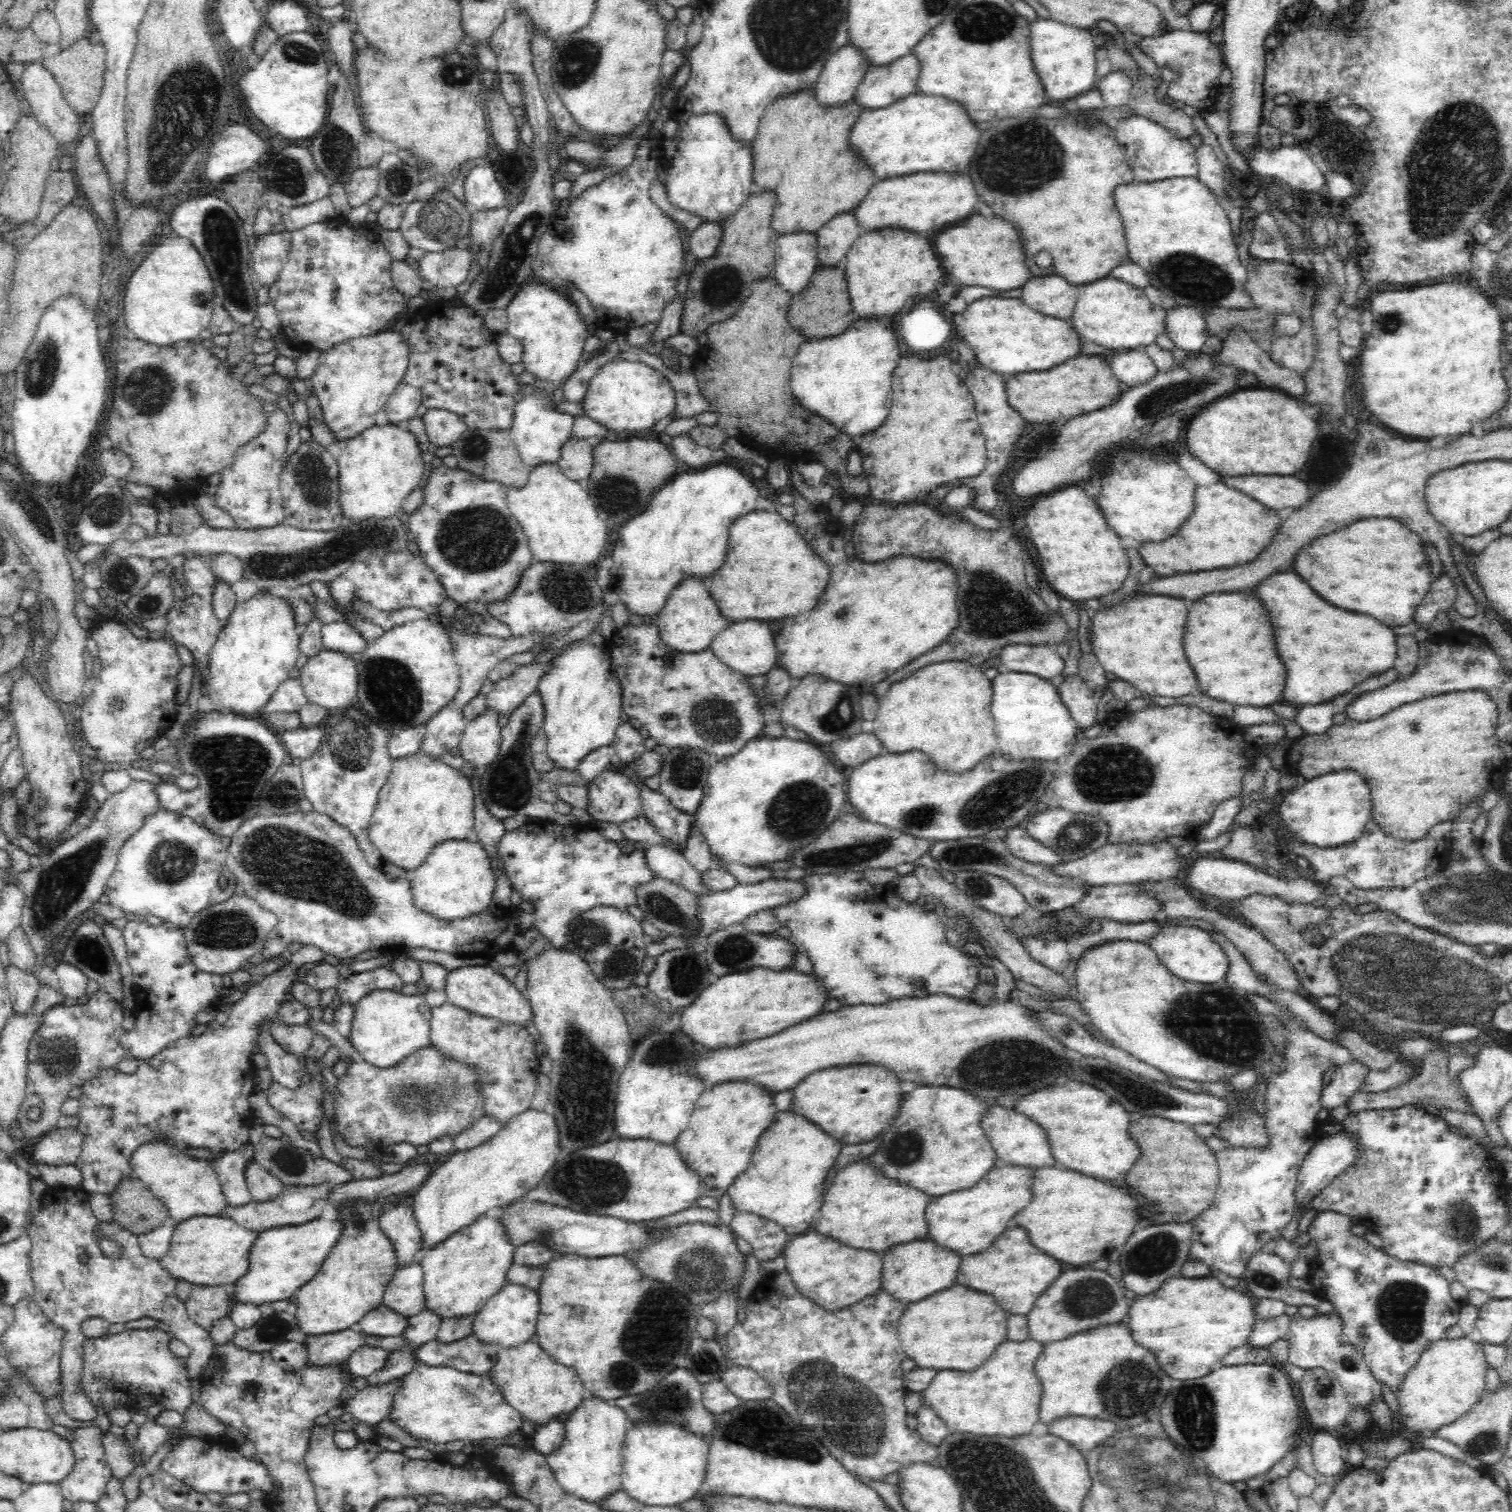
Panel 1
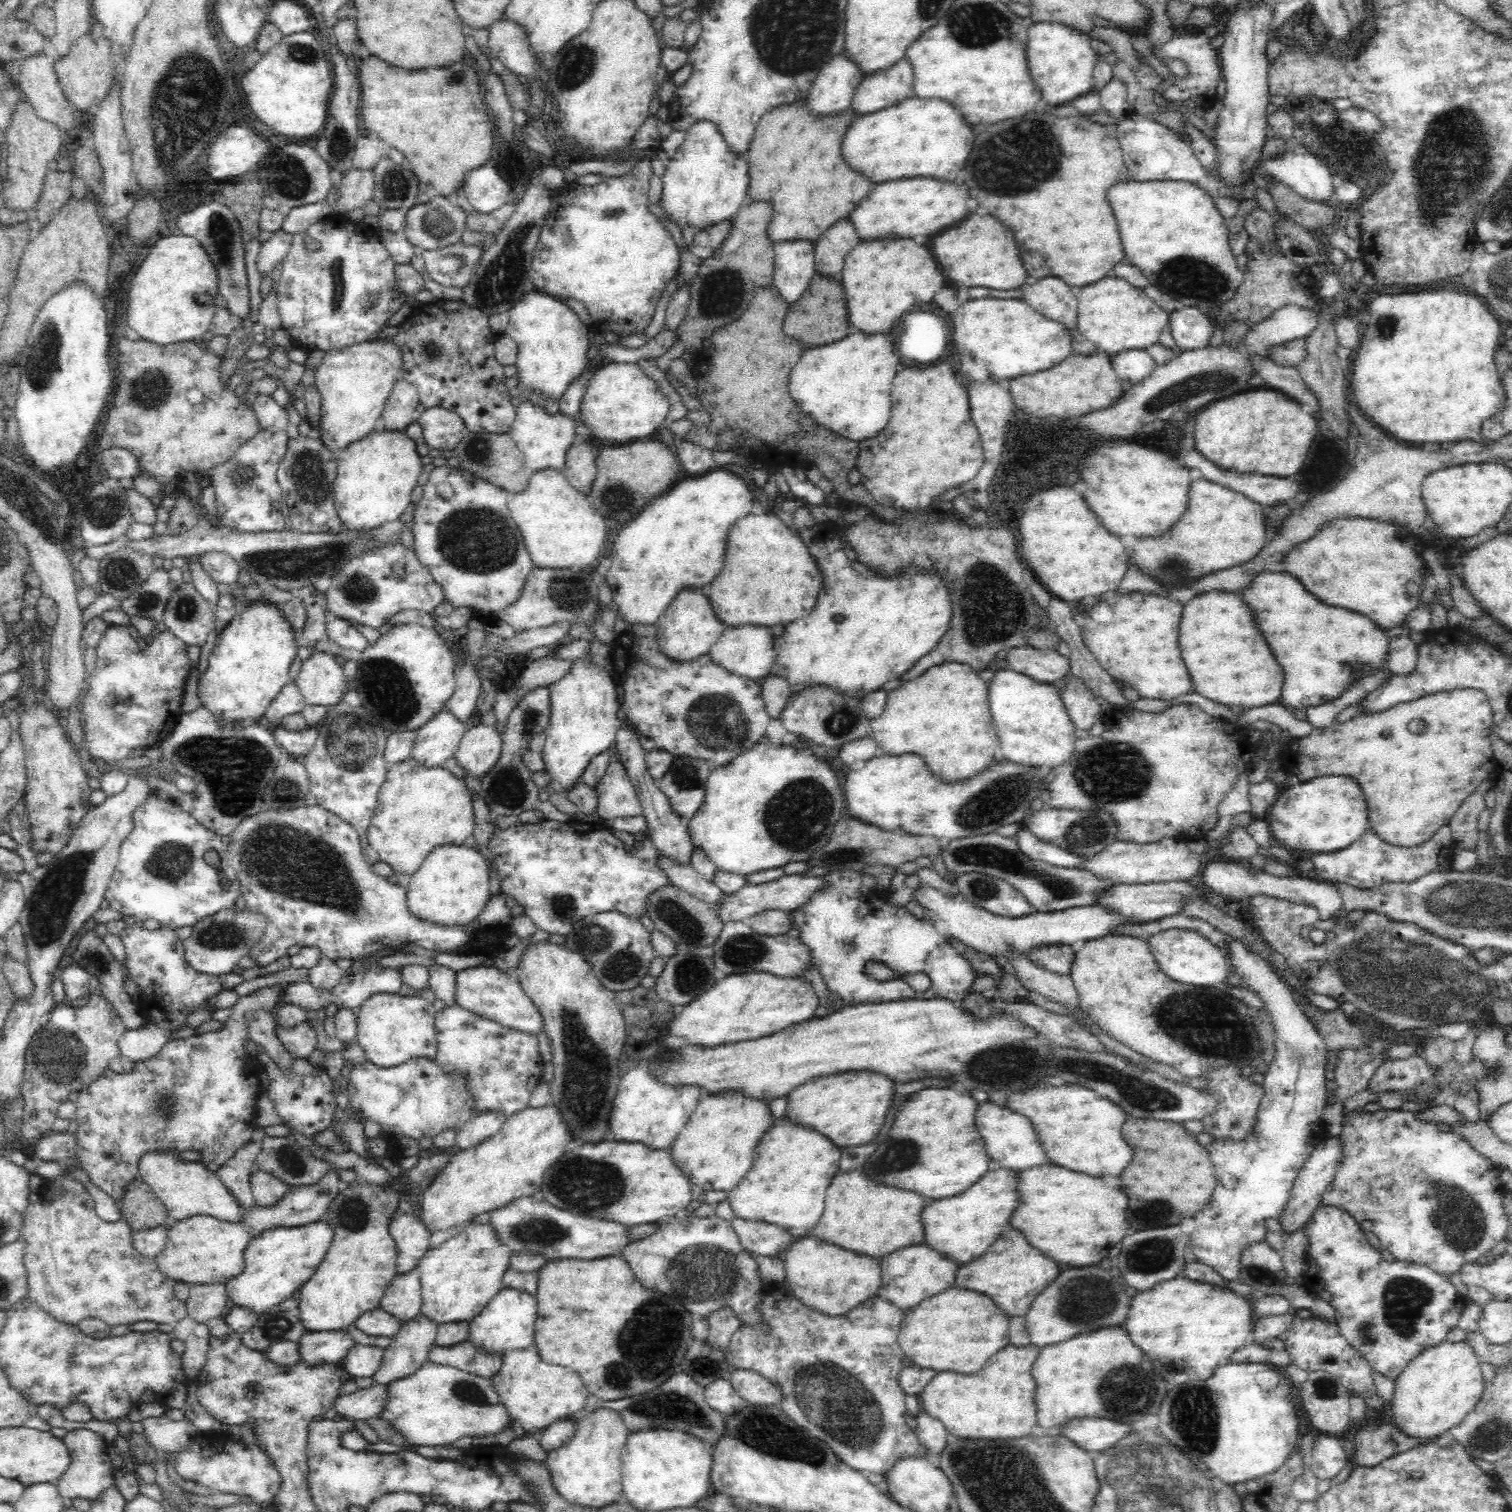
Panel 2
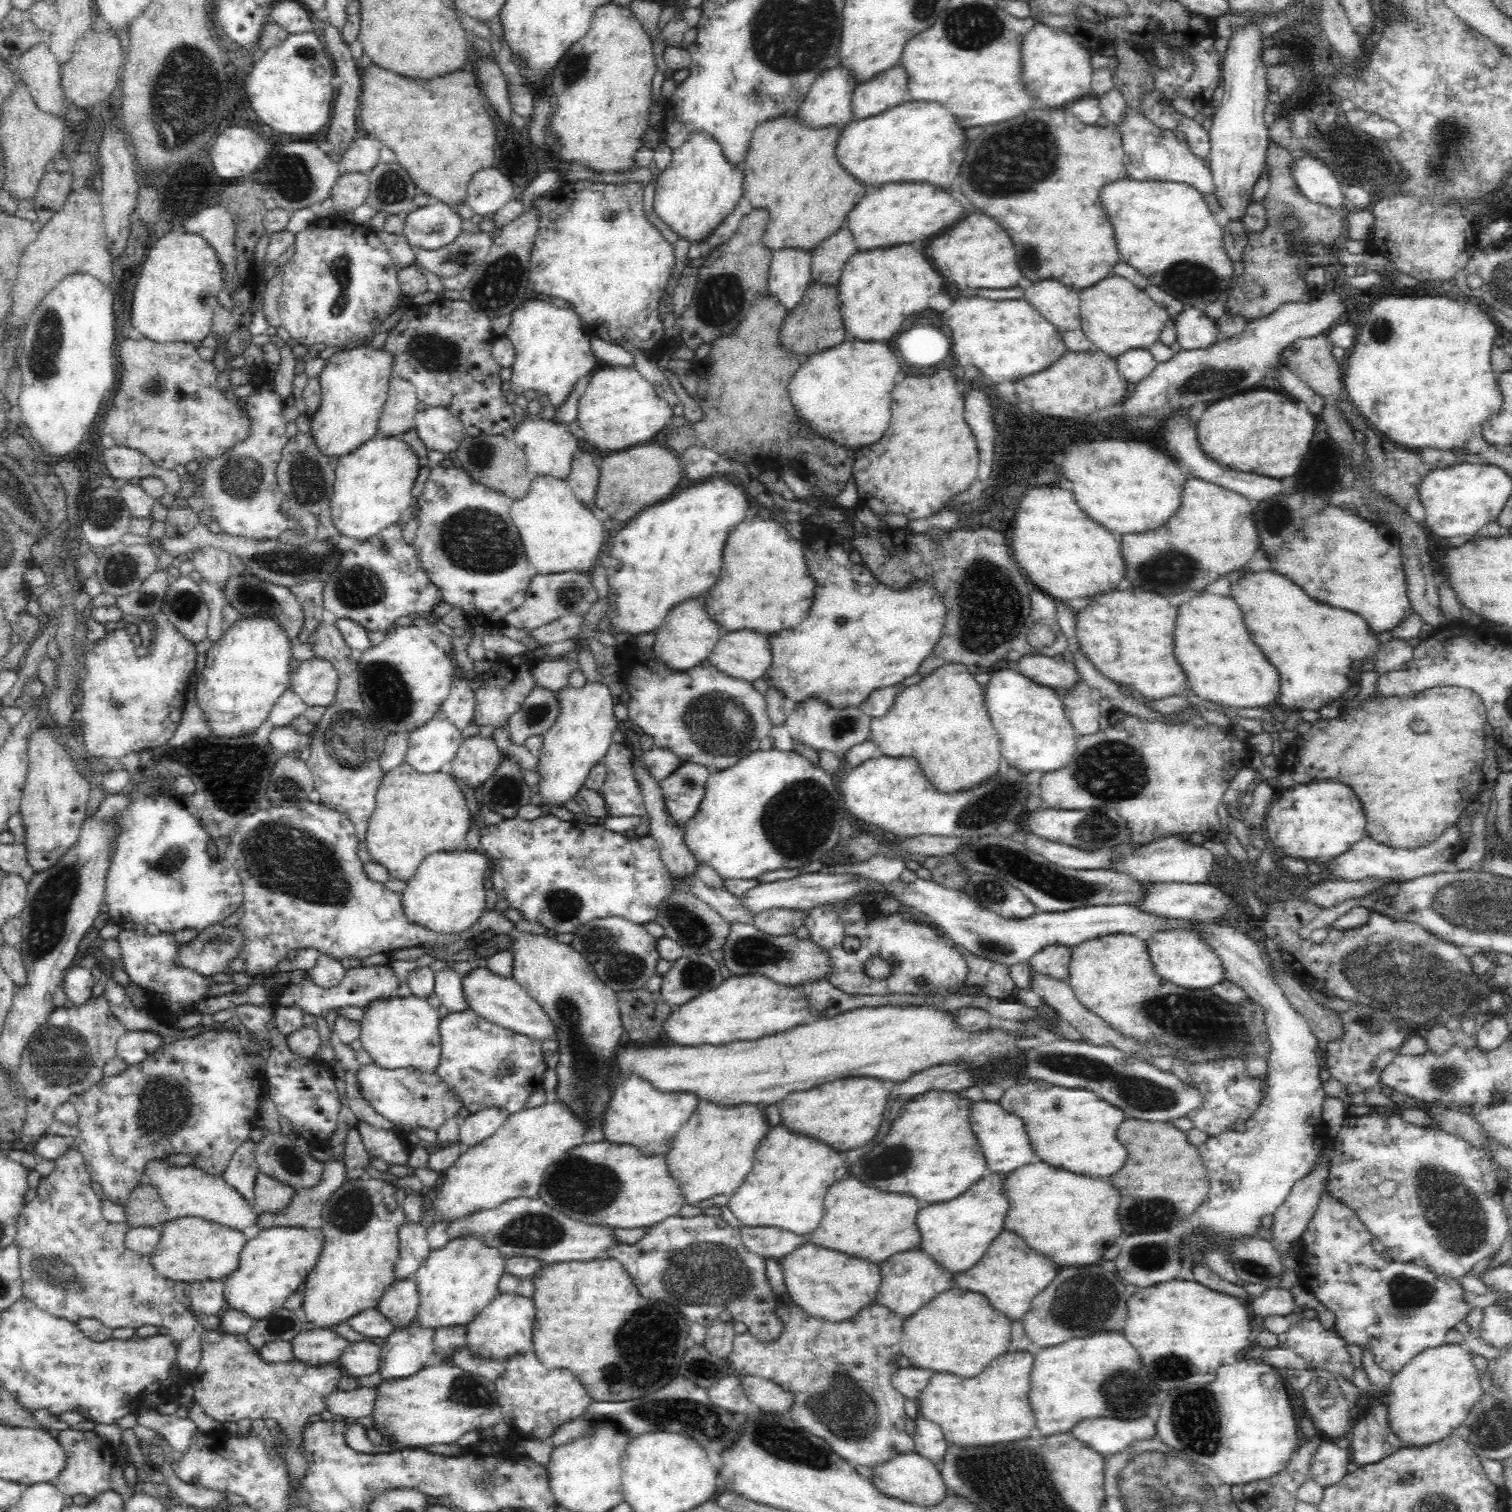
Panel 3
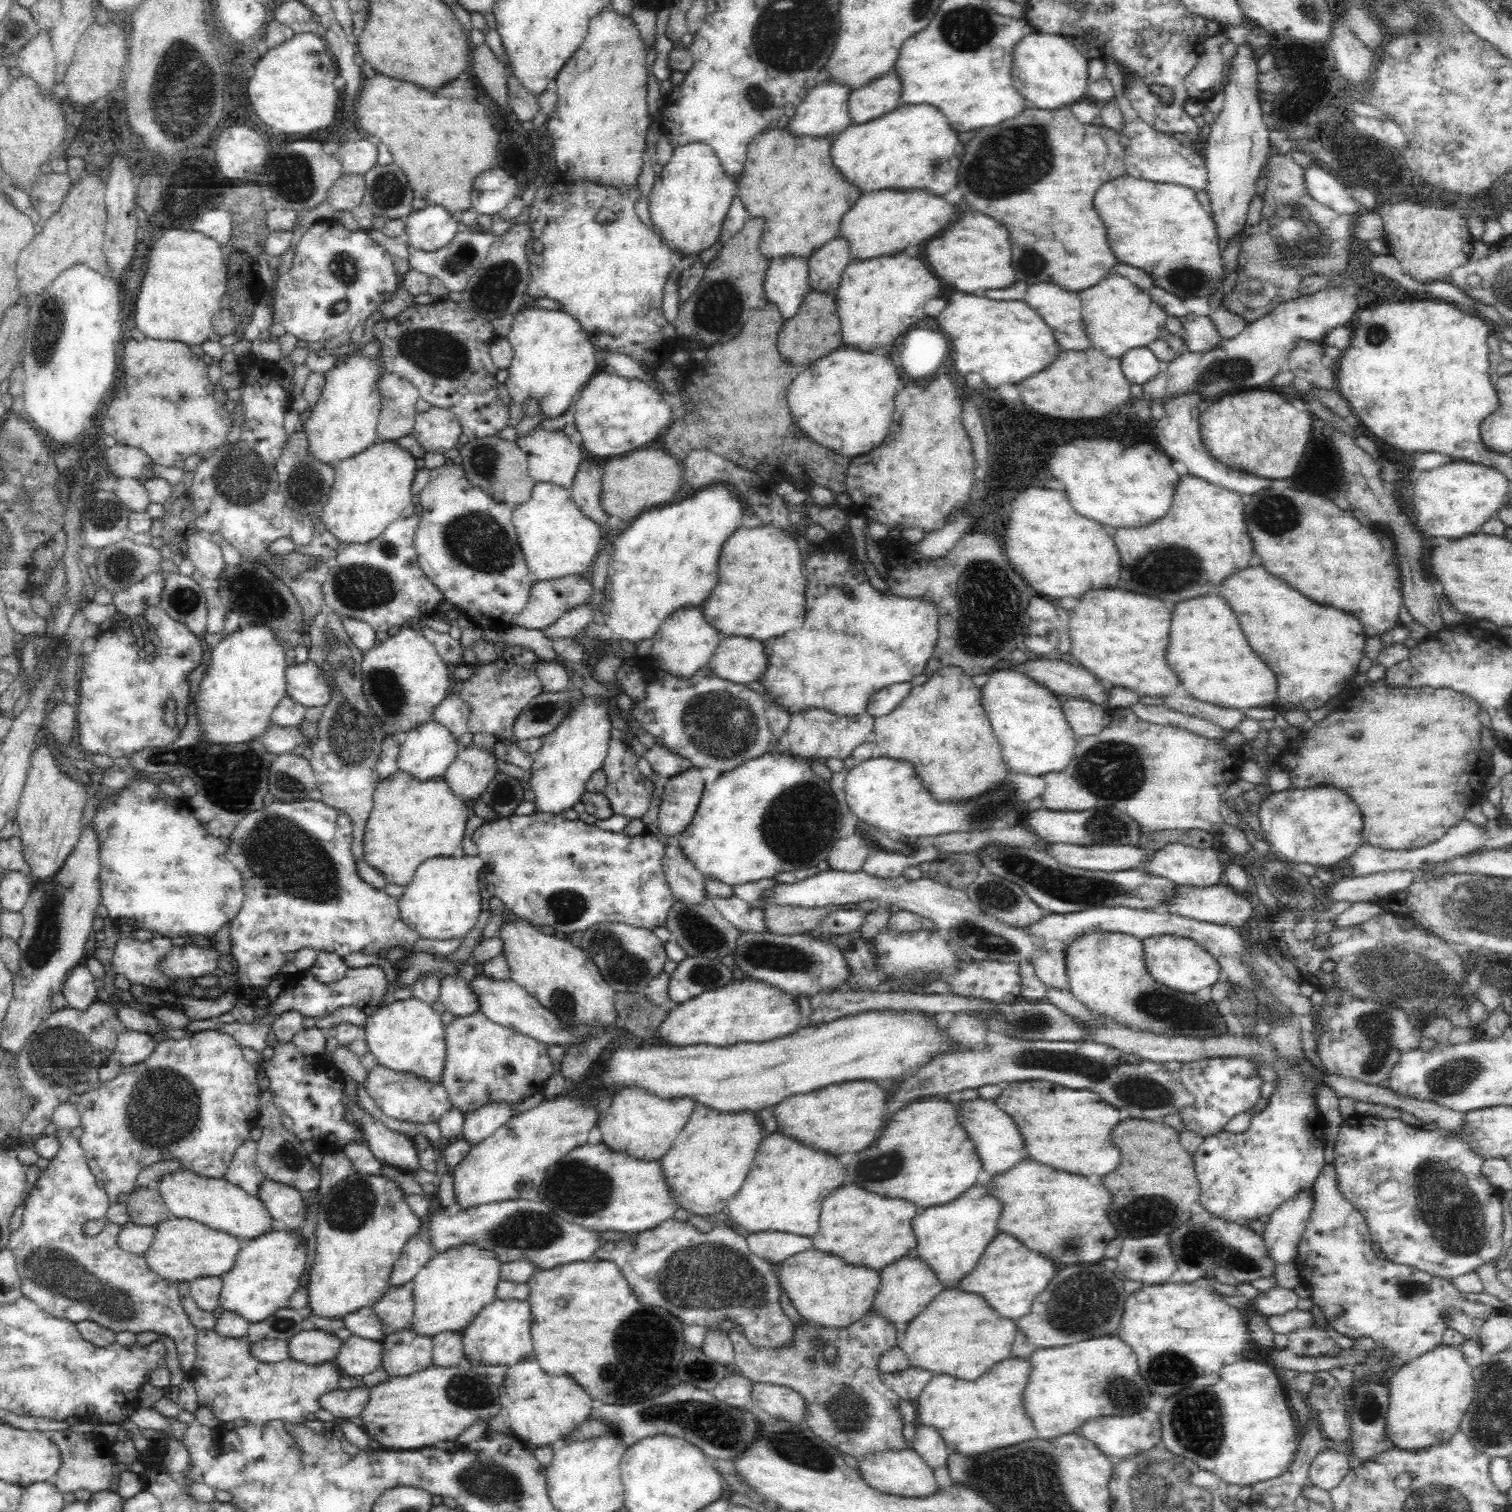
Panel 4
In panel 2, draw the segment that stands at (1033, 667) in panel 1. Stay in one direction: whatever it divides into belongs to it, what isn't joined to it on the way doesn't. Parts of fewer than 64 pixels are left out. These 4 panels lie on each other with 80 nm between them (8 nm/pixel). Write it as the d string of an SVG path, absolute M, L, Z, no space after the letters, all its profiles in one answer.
M1031 646L1013 647L1006 654L1007 668L1024 673L1038 682L1054 684L1067 678L1069 659L1054 650L1040 650Z

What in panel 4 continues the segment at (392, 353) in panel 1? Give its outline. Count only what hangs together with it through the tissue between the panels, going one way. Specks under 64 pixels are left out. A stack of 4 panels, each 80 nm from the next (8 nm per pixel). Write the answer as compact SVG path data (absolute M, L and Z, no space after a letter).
M363 353L354 354L346 360L337 360L334 368L326 372L326 384L320 398L313 404L310 418L303 423L303 430L308 438L308 456L314 461L320 462L324 467L334 467L347 459L352 459L368 448L378 443L376 435L379 421L379 410L381 400L375 387L376 379L379 377L379 368L382 367L377 357L370 358Z

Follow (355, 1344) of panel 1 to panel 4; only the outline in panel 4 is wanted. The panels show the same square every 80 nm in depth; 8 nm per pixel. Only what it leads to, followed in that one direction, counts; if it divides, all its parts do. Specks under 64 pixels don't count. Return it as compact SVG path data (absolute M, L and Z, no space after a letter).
M301 1330L287 1340L288 1354L292 1360L304 1364L333 1361L342 1340L323 1330Z

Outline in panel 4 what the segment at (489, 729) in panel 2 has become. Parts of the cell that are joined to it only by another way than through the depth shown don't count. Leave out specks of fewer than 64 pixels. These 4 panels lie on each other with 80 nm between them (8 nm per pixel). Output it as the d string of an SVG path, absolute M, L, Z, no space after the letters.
M471 743L457 751L457 757L442 777L456 798L474 802L484 794L496 776L497 764L494 753Z

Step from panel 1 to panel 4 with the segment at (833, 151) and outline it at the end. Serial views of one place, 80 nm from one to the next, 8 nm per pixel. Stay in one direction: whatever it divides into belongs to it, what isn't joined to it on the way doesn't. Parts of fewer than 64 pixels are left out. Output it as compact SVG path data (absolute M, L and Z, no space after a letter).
M784 130L762 132L747 146L743 174L736 181L738 195L749 216L764 221L757 248L764 259L807 261L818 248L839 236L842 215L861 193L832 166L830 139L796 138Z

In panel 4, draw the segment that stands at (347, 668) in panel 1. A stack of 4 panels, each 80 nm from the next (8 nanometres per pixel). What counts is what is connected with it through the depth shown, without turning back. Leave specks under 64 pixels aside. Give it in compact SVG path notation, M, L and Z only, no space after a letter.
M306 661L285 668L286 694L290 699L306 708L328 704L331 690L326 684L322 671Z

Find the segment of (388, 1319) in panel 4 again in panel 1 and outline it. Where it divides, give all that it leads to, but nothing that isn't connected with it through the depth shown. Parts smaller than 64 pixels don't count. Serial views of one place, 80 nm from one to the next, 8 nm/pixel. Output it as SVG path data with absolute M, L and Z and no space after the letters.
M423 1251L418 1252L416 1258L406 1268L396 1270L383 1292L382 1304L406 1318L425 1310L423 1272L419 1265L422 1256L424 1256Z

